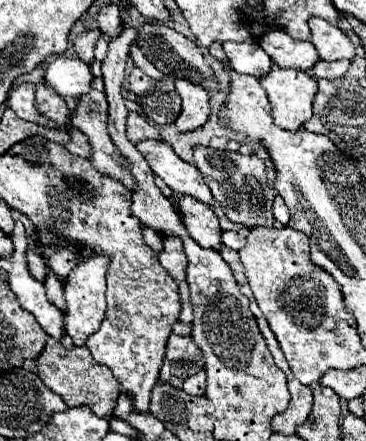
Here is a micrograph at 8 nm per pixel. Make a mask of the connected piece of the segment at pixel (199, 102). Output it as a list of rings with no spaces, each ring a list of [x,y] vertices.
[[[176,80],[178,94],[182,98],[182,112],[178,120],[174,122],[178,132],[192,132],[206,124],[210,116],[210,104],[208,104],[208,92],[204,88],[192,86],[188,80]]]

